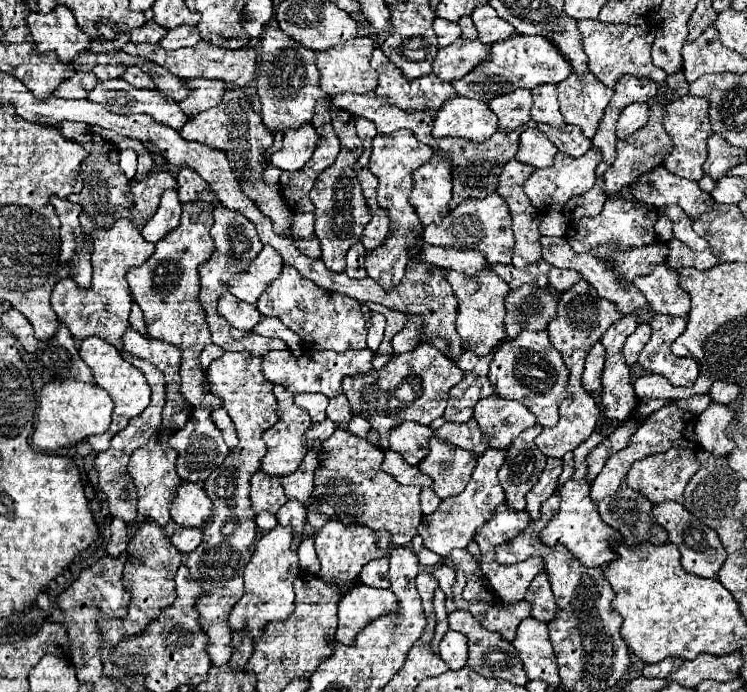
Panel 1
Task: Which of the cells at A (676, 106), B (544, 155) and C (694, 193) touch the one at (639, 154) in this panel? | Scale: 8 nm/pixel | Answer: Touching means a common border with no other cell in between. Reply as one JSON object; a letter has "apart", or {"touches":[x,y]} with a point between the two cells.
{"A":{"touches":[666,131]},"B":"apart","C":{"touches":[648,171]}}

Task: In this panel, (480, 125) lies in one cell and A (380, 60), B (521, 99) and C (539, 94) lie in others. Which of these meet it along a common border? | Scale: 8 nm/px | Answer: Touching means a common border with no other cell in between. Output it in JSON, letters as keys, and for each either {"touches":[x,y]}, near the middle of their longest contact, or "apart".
{"A":{"touches":[446,100]},"B":{"touches":[494,115]},"C":"apart"}

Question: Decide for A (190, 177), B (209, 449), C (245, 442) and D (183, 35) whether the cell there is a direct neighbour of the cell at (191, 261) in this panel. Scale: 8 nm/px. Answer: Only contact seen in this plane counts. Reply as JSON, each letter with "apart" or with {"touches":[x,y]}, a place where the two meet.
{"A":{"touches":[196,195]},"B":{"touches":[202,407]},"C":{"touches":[212,391]},"D":"apart"}

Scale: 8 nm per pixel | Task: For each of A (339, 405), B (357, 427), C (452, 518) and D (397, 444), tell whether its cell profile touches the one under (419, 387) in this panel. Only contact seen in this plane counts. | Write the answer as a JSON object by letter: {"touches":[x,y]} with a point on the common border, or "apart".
{"A":{"touches":[348,402]},"B":{"touches":[364,418]},"C":"apart","D":{"touches":[399,424]}}

